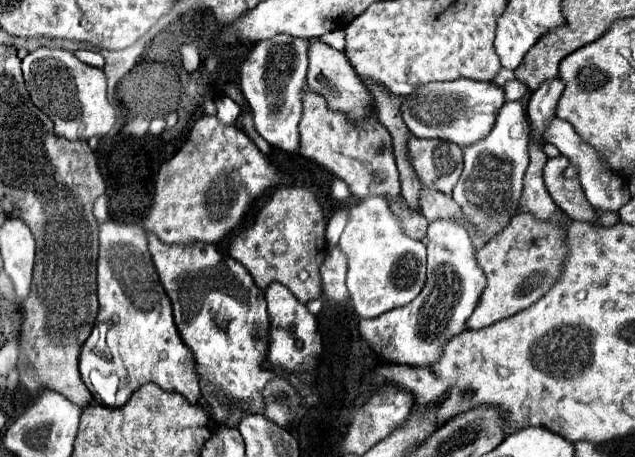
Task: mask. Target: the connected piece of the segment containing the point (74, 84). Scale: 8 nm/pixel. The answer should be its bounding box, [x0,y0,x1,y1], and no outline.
[23,48,115,140]

